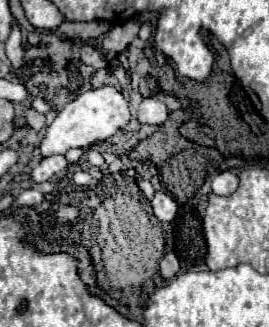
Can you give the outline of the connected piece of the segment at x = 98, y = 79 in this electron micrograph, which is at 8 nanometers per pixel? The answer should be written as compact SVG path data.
M101 69L101 71L93 73L91 83L93 83L93 87L99 87L99 85L111 85L111 87L115 87L115 89L121 89L119 81L115 79L115 75L113 75L109 69Z

